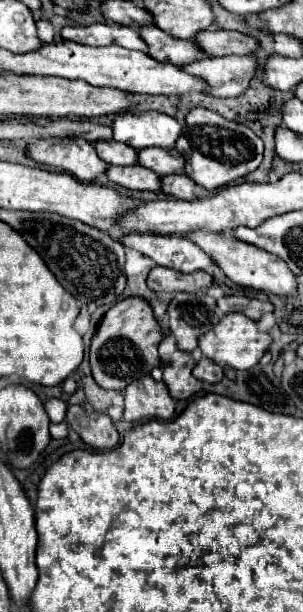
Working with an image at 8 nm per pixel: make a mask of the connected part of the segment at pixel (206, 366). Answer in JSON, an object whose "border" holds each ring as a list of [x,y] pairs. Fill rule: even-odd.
{"border":[[[199,358],[197,366],[193,368],[193,374],[195,374],[195,378],[199,378],[199,380],[203,380],[203,382],[215,384],[215,382],[221,382],[221,378],[223,378],[223,368],[221,368],[219,364],[211,362],[209,358]]]}

